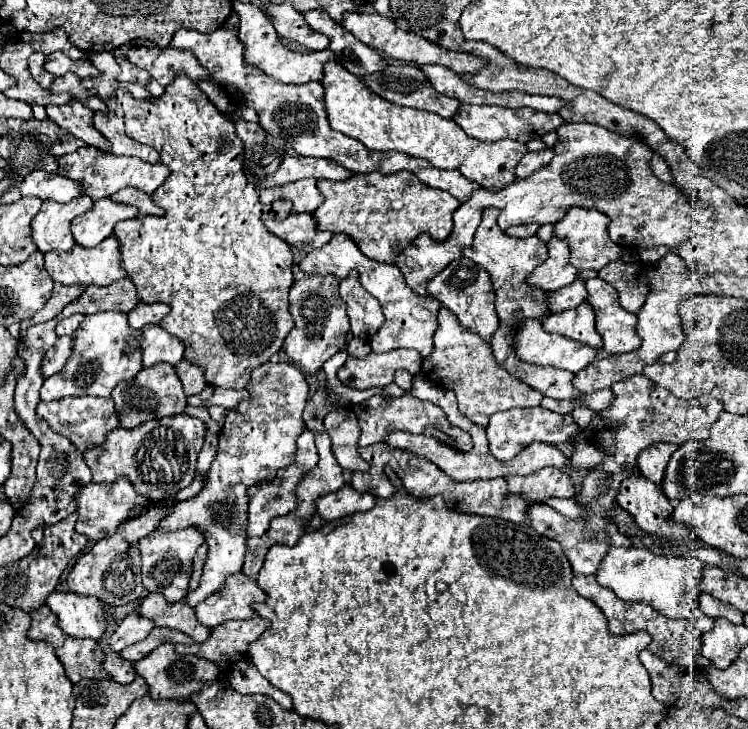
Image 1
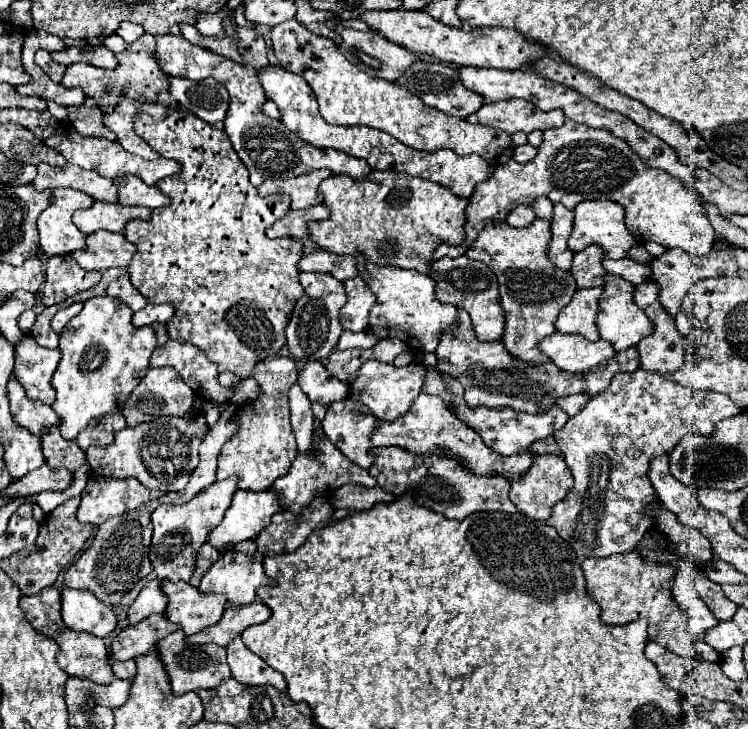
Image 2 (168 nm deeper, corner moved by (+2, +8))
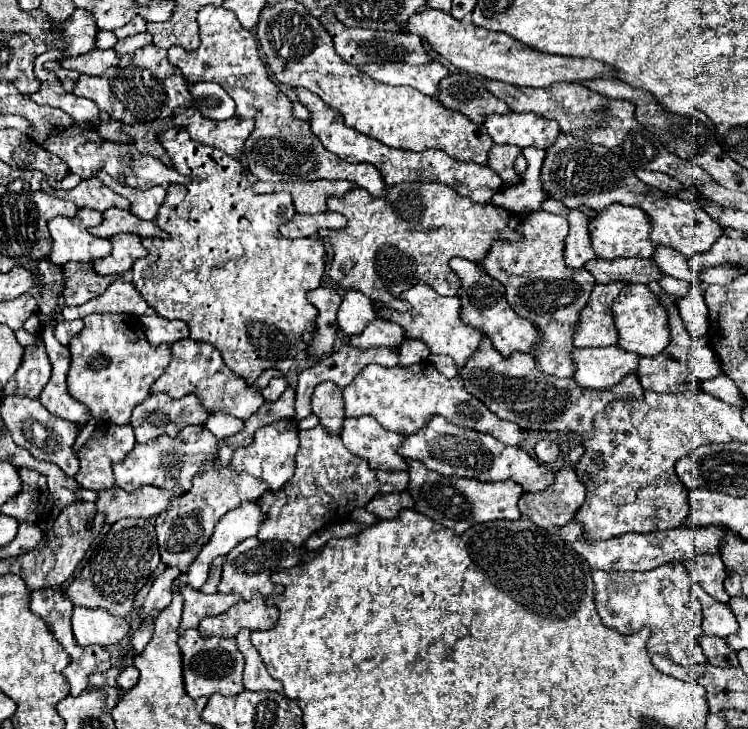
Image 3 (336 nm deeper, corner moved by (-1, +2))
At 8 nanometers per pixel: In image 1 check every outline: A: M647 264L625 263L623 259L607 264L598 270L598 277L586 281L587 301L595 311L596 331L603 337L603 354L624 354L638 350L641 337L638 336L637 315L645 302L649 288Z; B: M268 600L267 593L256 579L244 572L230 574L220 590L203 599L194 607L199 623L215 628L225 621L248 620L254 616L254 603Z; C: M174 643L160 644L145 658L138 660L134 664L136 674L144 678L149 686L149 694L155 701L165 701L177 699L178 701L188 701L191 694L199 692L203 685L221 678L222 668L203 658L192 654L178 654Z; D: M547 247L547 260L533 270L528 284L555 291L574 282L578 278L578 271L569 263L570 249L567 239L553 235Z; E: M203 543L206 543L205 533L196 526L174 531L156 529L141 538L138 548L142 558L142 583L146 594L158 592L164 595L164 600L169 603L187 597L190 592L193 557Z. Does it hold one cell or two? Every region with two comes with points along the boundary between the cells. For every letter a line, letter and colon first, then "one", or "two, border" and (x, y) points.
A: two, border (597, 277), (604, 279), (616, 291), (618, 302), (625, 309), (635, 314)
B: one
C: one
D: one
E: one

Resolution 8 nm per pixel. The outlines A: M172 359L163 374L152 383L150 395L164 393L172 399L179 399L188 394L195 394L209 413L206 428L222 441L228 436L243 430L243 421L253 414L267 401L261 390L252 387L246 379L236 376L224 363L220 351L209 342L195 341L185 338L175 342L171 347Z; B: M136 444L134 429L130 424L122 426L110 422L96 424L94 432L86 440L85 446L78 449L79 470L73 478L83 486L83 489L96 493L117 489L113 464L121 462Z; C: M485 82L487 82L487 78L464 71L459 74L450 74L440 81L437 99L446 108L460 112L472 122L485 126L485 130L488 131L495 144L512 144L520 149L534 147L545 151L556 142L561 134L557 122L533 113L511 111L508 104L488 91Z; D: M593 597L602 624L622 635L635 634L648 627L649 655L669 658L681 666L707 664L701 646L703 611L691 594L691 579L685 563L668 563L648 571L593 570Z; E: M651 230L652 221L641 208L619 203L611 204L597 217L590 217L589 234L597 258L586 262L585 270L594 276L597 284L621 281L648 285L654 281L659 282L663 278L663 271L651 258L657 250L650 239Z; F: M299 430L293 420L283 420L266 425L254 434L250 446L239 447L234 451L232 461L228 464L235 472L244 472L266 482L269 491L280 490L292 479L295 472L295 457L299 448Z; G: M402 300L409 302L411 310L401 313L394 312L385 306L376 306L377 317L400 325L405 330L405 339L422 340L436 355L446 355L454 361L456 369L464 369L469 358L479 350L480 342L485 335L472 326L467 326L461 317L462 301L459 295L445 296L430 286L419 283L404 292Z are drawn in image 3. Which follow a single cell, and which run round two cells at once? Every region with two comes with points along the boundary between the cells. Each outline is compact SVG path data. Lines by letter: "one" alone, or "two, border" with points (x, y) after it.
A: two, border (209, 414), (223, 412), (242, 421)
B: one
C: two, border (511, 111), (504, 114), (492, 113), (482, 122), (483, 124)
D: one
E: two, border (597, 257), (603, 257), (608, 260), (630, 256), (650, 257)
F: one
G: one

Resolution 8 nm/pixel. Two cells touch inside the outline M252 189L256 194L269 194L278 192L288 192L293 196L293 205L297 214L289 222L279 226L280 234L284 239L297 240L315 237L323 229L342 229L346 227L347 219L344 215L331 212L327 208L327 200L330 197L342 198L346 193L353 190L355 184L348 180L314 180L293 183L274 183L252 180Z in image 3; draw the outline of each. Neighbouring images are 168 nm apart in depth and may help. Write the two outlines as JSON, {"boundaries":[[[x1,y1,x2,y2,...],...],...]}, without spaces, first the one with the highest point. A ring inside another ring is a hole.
{"boundaries":[[[252,180,256,194,288,192,293,196,293,205,300,214,320,214,327,212,330,197,342,198,353,190,355,184,348,180,314,180,293,183,274,183]],[[330,210,314,215,297,213,279,226,279,231,284,239,297,240,315,237,323,229,342,229,346,223,344,215]]]}

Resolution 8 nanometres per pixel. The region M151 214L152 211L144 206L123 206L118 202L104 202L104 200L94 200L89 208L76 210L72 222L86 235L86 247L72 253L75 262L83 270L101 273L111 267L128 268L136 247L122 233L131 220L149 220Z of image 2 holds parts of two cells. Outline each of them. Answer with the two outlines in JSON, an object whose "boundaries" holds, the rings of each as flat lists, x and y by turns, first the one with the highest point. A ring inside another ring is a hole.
{"boundaries":[[[94,200,87,209,79,209,73,213,72,222,85,235,106,230,123,233,131,220,149,220,152,211,144,206,123,206,118,202]],[[106,230,86,235,85,249,72,253,75,262,87,271,103,273,111,267,128,268,136,247,122,233]]]}

